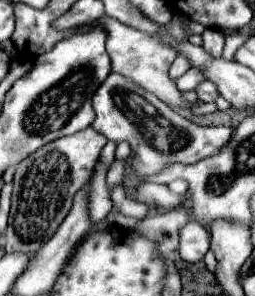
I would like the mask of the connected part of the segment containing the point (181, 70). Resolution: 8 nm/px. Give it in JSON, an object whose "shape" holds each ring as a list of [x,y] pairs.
{"shape":[[[178,55],[170,67],[170,79],[178,79],[180,75],[184,75],[188,69],[192,67],[192,63],[184,57],[184,55]]]}

